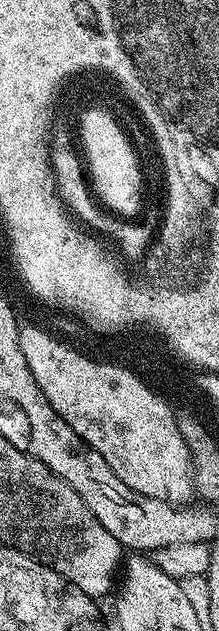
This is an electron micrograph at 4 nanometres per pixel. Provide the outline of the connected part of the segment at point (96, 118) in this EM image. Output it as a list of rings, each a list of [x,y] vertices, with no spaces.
[[[90,107],[81,112],[82,143],[80,151],[84,156],[84,167],[88,172],[88,183],[96,196],[97,202],[106,211],[119,217],[134,217],[144,207],[143,164],[138,163],[138,155],[130,144],[124,128],[110,111],[102,107]]]

